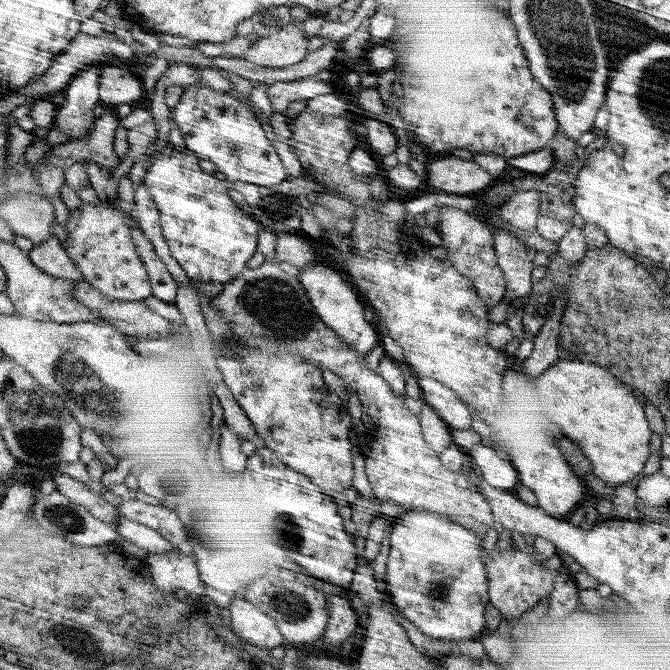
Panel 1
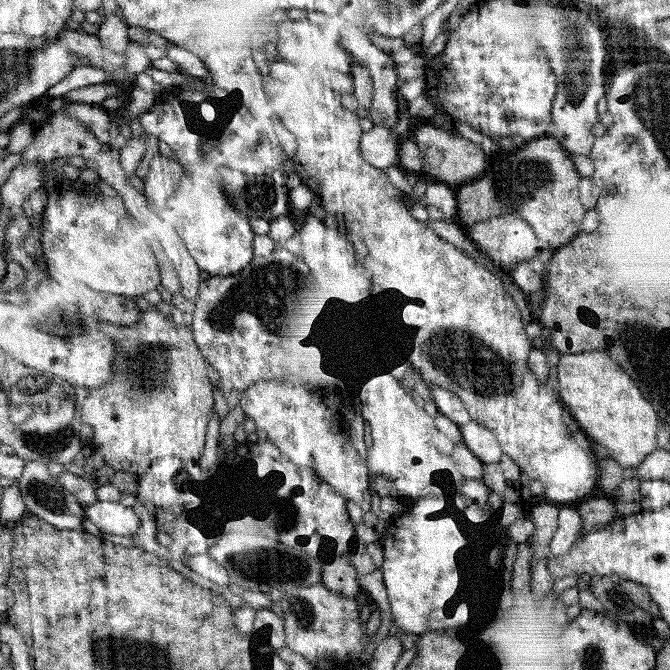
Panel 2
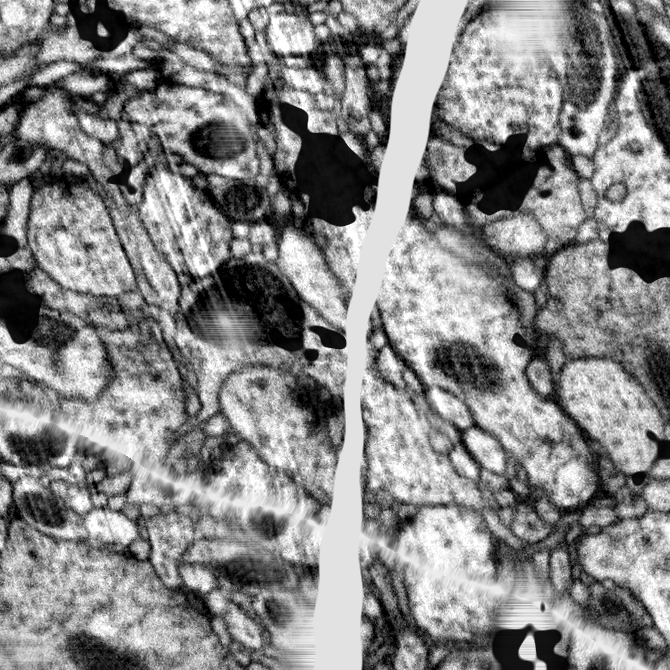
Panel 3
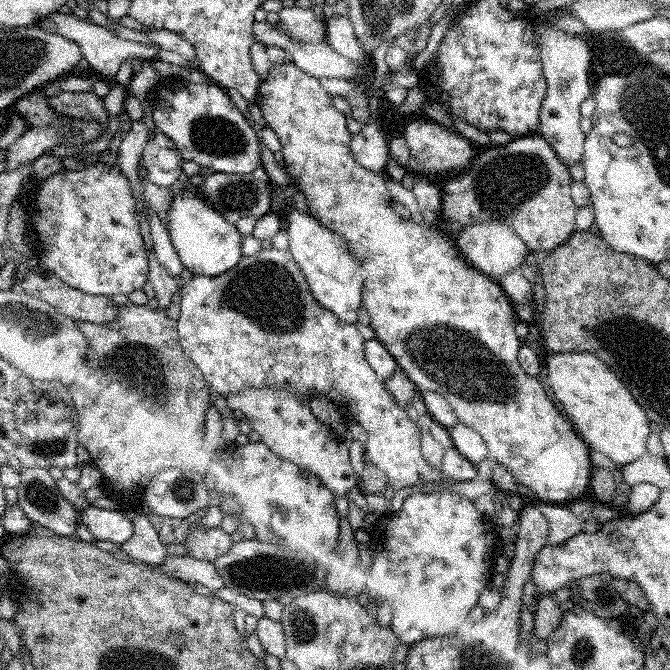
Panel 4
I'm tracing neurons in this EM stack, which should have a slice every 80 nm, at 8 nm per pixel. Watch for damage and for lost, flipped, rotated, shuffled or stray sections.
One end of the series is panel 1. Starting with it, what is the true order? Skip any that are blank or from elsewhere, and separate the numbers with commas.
1, 3, 2, 4

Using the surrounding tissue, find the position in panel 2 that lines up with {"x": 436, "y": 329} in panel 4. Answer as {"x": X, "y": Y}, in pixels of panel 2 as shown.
{"x": 447, "y": 328}

